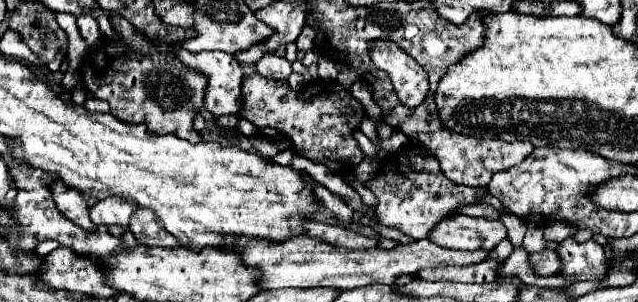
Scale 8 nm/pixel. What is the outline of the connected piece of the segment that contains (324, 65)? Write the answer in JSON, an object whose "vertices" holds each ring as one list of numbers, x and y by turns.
{"vertices":[[320,58,318,60,318,70,320,70,320,78,322,80,328,80,328,82,336,82,336,78,338,78,338,68,336,68,336,64,330,60,330,58]]}

